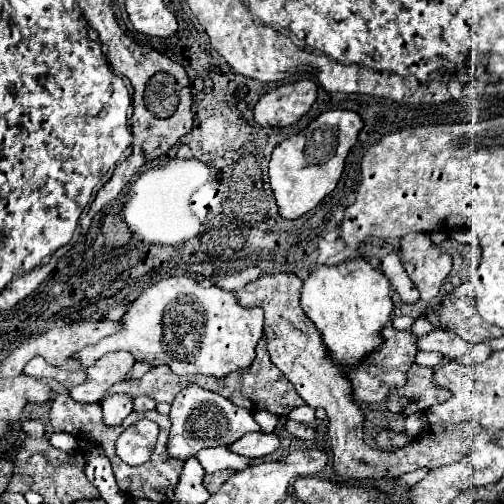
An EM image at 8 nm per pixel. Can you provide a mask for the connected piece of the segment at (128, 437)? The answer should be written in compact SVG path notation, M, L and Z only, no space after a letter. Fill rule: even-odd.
M140 419L130 425L116 441L116 455L128 465L142 465L150 461L158 437L158 425L148 419Z

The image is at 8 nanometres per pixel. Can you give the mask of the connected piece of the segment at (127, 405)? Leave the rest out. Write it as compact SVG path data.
M114 393L100 401L106 425L118 425L132 411L132 397L126 393Z

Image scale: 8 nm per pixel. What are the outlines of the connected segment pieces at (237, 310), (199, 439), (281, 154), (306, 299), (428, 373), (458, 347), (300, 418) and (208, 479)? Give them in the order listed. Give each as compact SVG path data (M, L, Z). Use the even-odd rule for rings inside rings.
M171 276L158 281L152 287L142 291L140 296L128 307L124 315L124 331L104 337L98 345L86 347L78 353L82 365L92 365L104 353L110 351L128 351L138 361L150 365L168 365L178 375L204 373L212 377L224 377L232 371L246 369L256 355L256 345L262 337L262 309L260 307L242 307L236 299L236 293L224 291L216 285L202 285L200 281L188 276Z
M190 385L176 395L170 409L170 421L172 421L172 429L168 441L168 455L184 461L196 455L202 447L218 447L218 445L228 447L234 441L242 439L246 433L260 429L250 411L230 403L228 399L224 399L214 391L206 391L196 385Z
M328 111L314 119L304 131L284 139L272 151L270 159L270 185L278 205L278 213L284 219L298 219L314 209L332 189L338 185L344 161L354 147L360 129L364 127L356 111ZM292 177L292 181L286 181Z
M356 257L338 265L320 265L304 279L300 293L302 309L322 333L330 357L346 365L358 363L380 343L380 331L392 317L392 289L386 275L374 269L366 259Z
M412 363L406 385L400 389L390 390L388 401L386 401L388 407L394 407L394 411L400 411L404 415L412 415L412 413L426 411L428 407L450 399L450 391L440 389L434 383L432 375L434 373L430 367L420 367Z
M434 329L425 335L420 335L416 341L420 351L438 351L446 359L452 359L462 365L482 363L490 355L490 347L484 343L466 343L460 337L452 335L443 329Z
M305 404L292 410L288 417L294 421L310 424L316 419L315 409Z
M222 469L222 471L216 471L216 473L204 473L204 487L210 495L214 495L222 483L226 483L226 479L230 479L232 475L236 473L236 469Z

